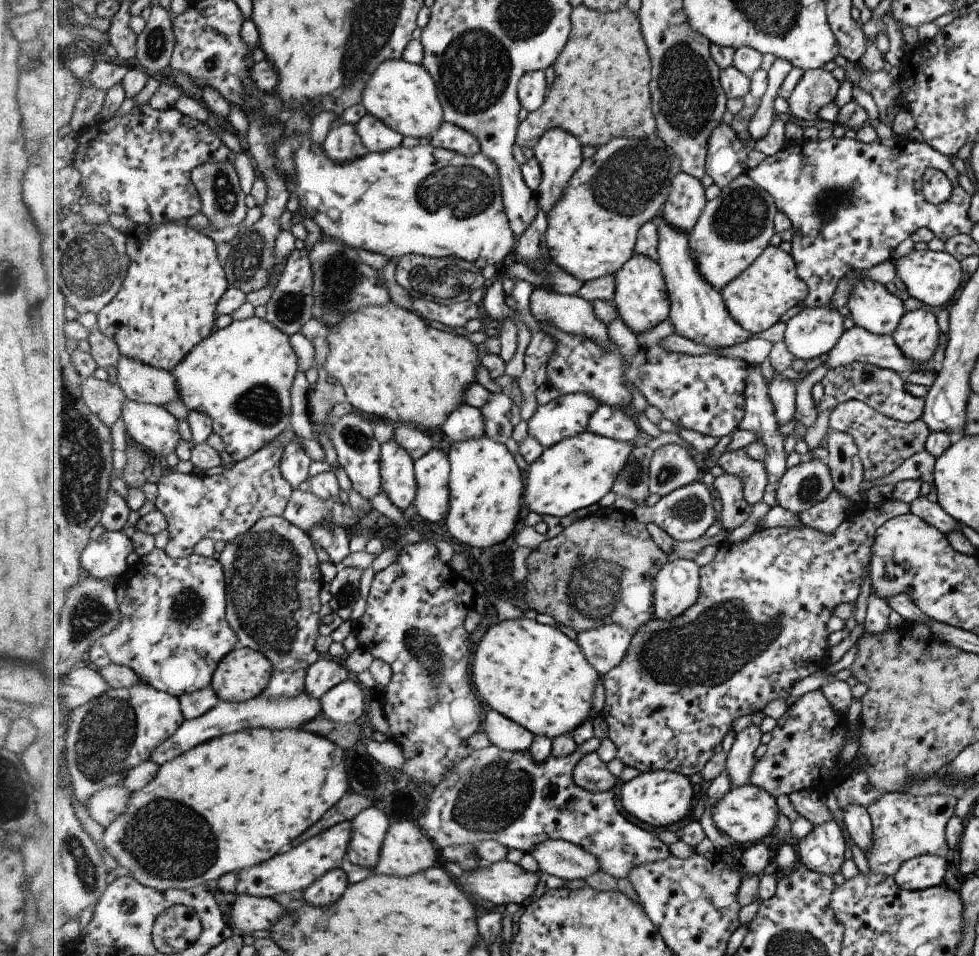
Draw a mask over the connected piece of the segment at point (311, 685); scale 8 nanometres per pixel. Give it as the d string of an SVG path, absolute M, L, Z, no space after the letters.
M330 658L320 659L307 674L307 692L312 697L323 699L331 690L352 678L345 663Z

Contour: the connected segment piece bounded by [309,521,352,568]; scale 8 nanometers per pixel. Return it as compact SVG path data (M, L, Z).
M326 521L312 529L309 535L328 552L336 568L352 552L350 548L352 532L346 527L335 525L332 521Z

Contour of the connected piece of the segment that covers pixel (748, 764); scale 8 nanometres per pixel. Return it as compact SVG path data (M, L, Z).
M752 726L737 734L733 749L728 754L727 769L733 788L752 785L753 772L759 763L758 749L762 746L763 728Z

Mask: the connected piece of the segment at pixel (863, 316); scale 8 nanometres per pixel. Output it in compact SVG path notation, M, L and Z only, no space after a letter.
M868 278L853 283L846 308L856 325L877 335L891 335L905 313L900 297Z

